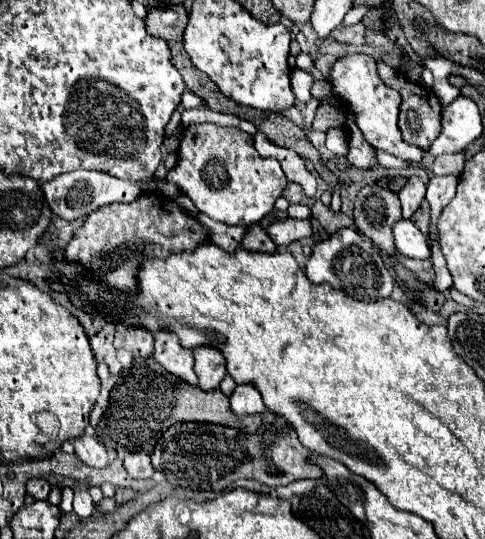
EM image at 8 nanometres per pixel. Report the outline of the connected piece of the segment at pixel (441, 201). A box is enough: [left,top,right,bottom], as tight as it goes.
[426,174,458,238]

